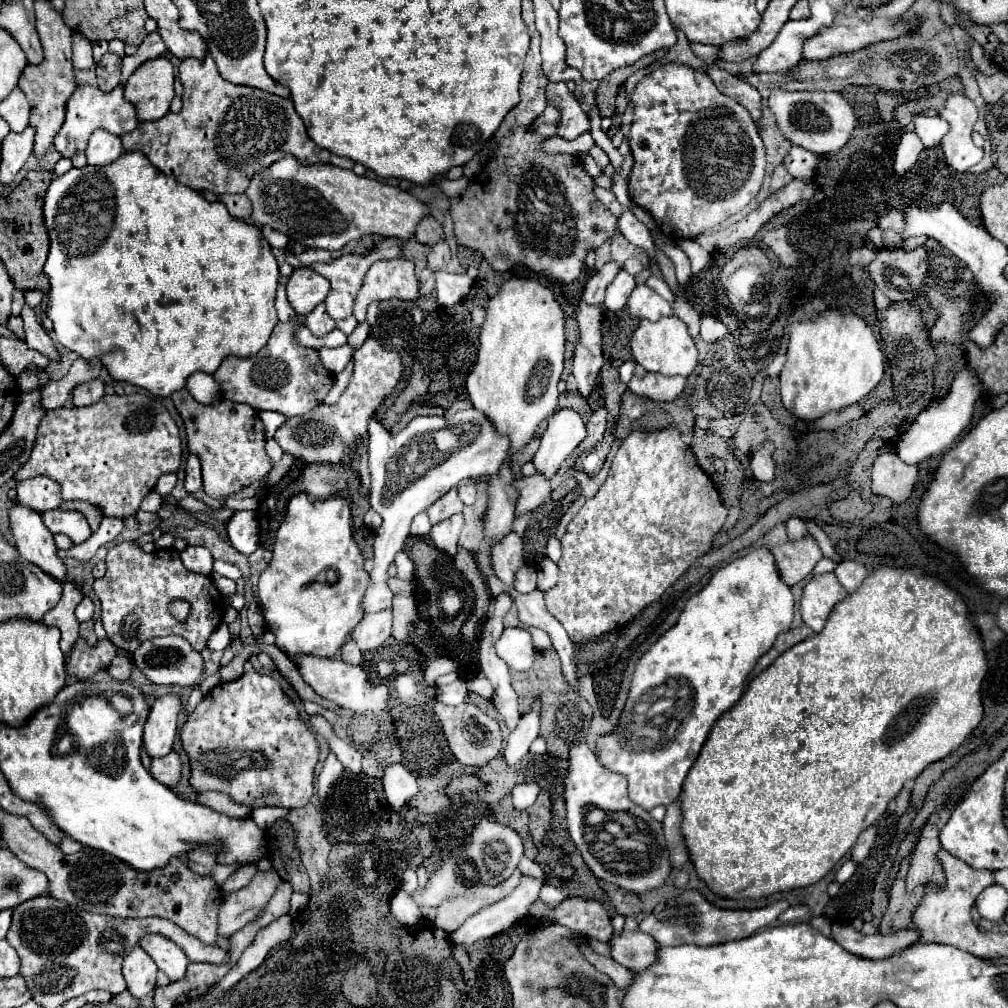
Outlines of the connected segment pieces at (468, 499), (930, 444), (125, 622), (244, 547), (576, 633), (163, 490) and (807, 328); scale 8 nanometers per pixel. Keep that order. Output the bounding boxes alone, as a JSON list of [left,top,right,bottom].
[[458,483,476,505],[898,367,980,465],[94,541,224,653],[228,511,258,555],[544,427,728,643],[153,473,176,495],[780,309,884,423]]

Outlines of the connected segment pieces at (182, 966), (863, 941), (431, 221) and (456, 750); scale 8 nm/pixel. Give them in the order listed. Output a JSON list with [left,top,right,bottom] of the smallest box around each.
[[138,934,190,981],[832,925,920,959],[414,215,444,245],[434,703,502,767]]

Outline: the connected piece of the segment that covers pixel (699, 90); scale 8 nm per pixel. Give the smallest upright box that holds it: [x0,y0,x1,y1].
[628,61,766,239]

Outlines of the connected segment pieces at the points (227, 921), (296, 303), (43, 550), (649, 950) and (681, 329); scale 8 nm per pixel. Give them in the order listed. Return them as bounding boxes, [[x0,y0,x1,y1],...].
[[218,869,282,937],[286,267,330,315],[8,501,66,577],[610,931,658,973],[630,317,698,377]]

